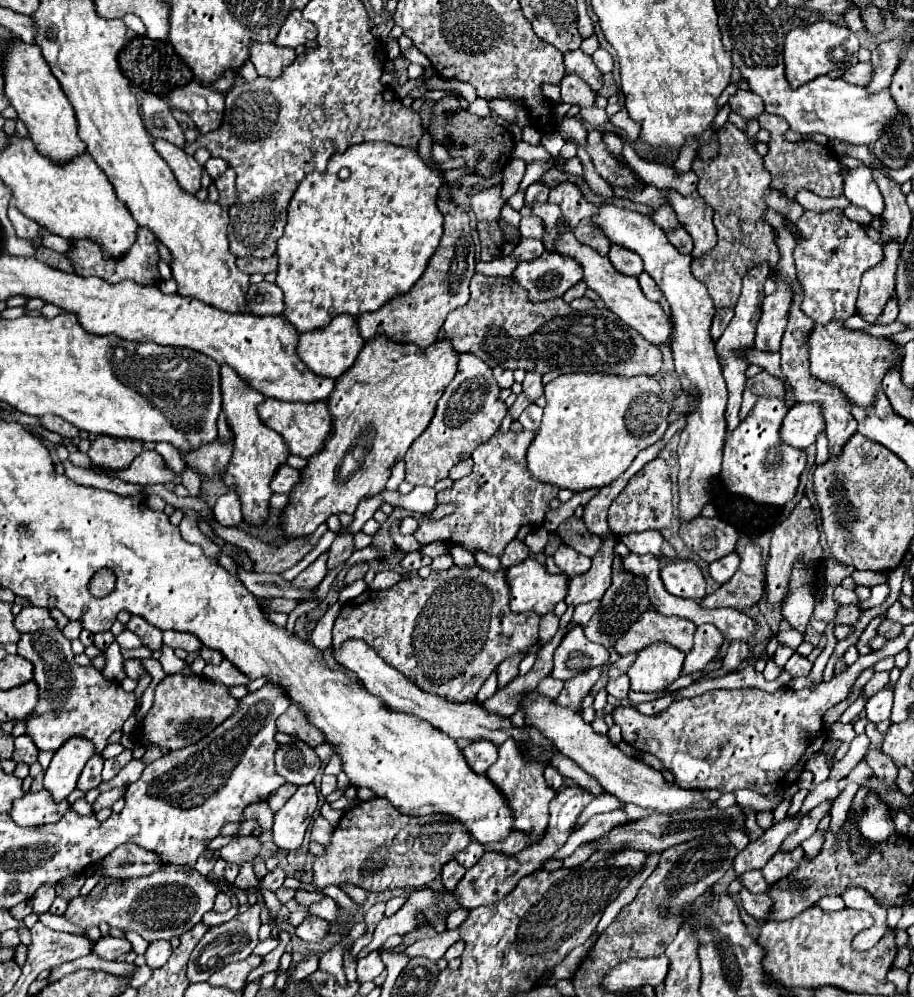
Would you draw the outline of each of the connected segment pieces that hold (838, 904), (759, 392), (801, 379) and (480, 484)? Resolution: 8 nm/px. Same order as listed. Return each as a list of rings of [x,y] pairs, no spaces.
[[[825,896],[821,898],[816,905],[824,911],[831,911],[831,910],[842,910],[845,908],[845,904],[841,896]]]
[[[760,372],[758,376],[750,378],[744,390],[744,400],[742,400],[742,410],[740,410],[740,418],[746,418],[750,408],[754,408],[756,400],[760,396],[770,396],[770,398],[780,398],[784,400],[784,404],[788,404],[788,408],[792,408],[794,403],[786,398],[784,382],[768,372]]]
[[[796,278],[796,292],[792,298],[792,308],[790,308],[790,320],[788,320],[788,328],[784,332],[782,338],[782,372],[788,378],[796,402],[818,402],[824,410],[824,420],[826,420],[826,436],[830,442],[830,454],[838,454],[842,450],[842,446],[848,442],[848,438],[856,432],[856,420],[852,416],[852,402],[834,386],[822,382],[820,378],[814,378],[808,372],[808,336],[812,334],[812,326],[814,320],[808,320],[808,316],[804,316],[804,312],[800,312],[800,300],[804,300],[804,292],[800,292],[800,282]]]
[[[512,430],[496,432],[492,440],[480,444],[472,452],[472,474],[456,480],[452,488],[442,490],[436,496],[438,504],[452,504],[456,510],[440,520],[434,520],[432,514],[424,514],[424,518],[418,520],[414,538],[420,544],[442,540],[446,544],[462,546],[468,552],[486,552],[500,558],[522,526],[542,526],[546,512],[550,510],[548,502],[558,496],[560,488],[538,482],[526,470],[526,450],[534,434],[536,432],[528,430],[518,434]]]

